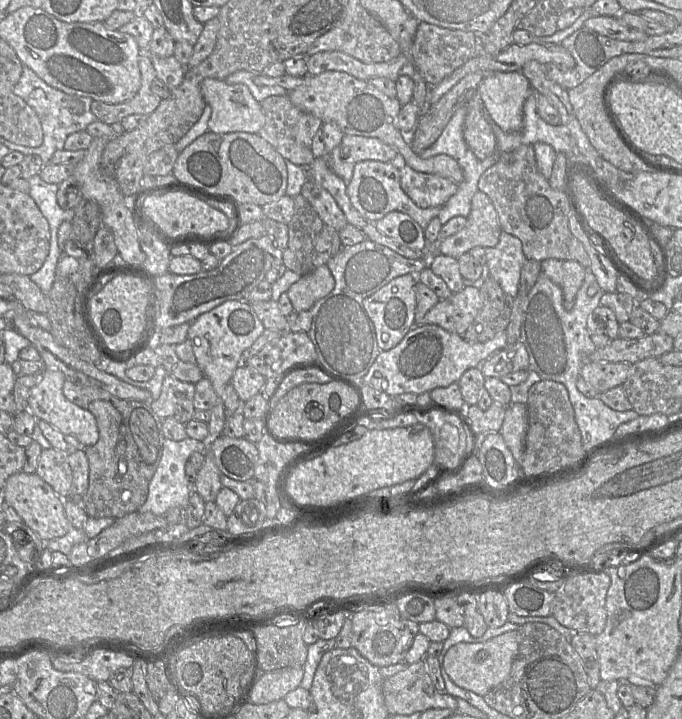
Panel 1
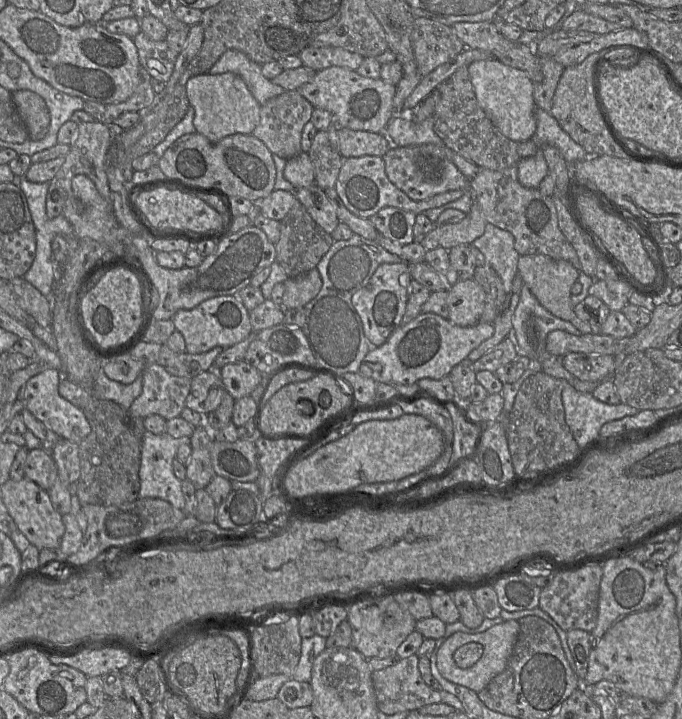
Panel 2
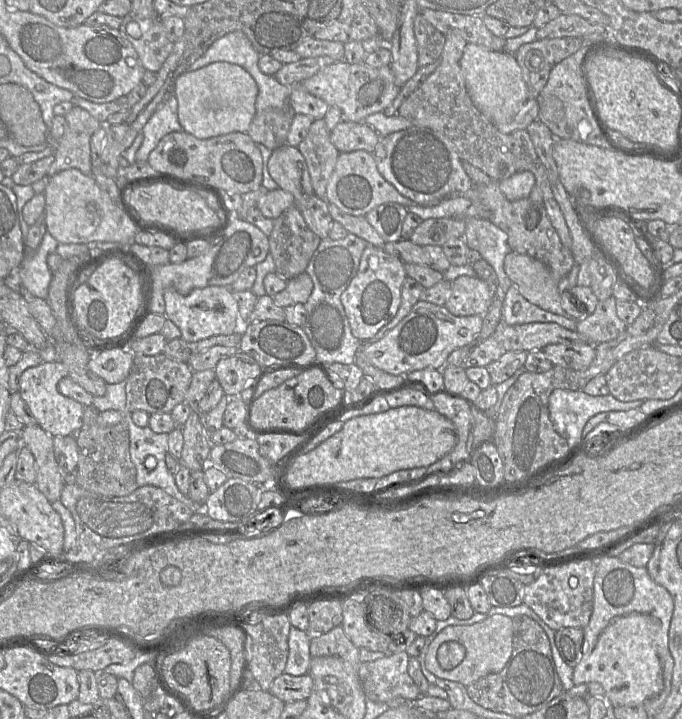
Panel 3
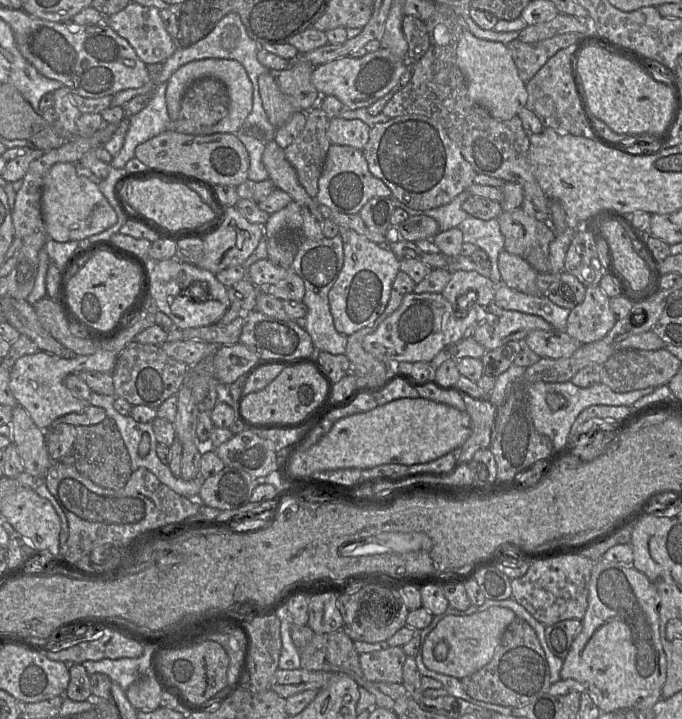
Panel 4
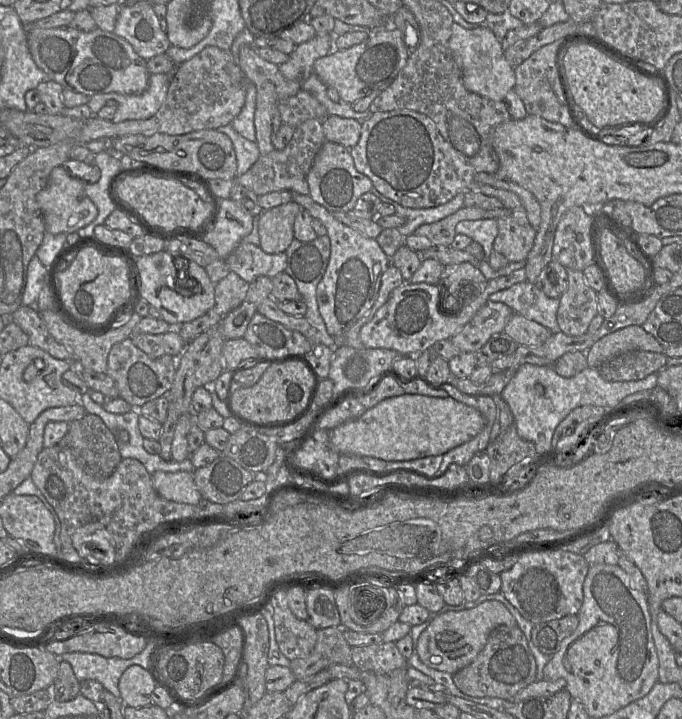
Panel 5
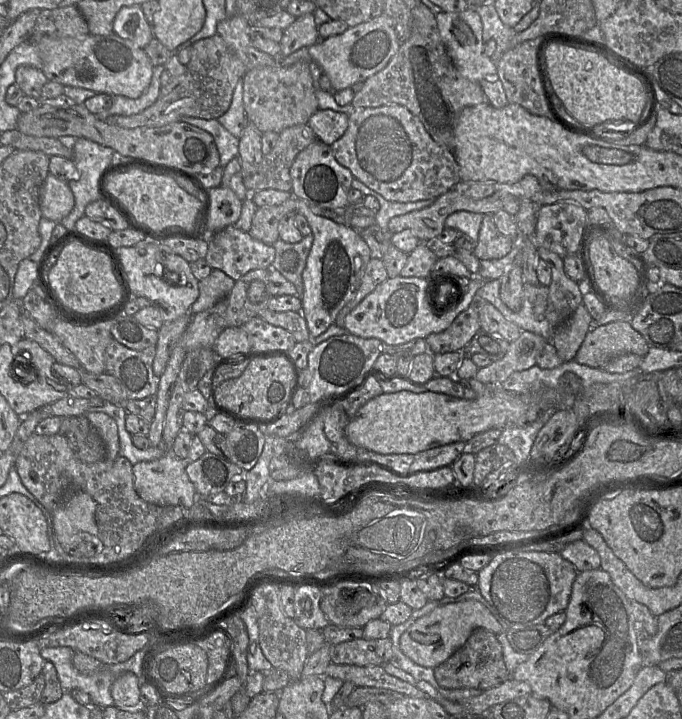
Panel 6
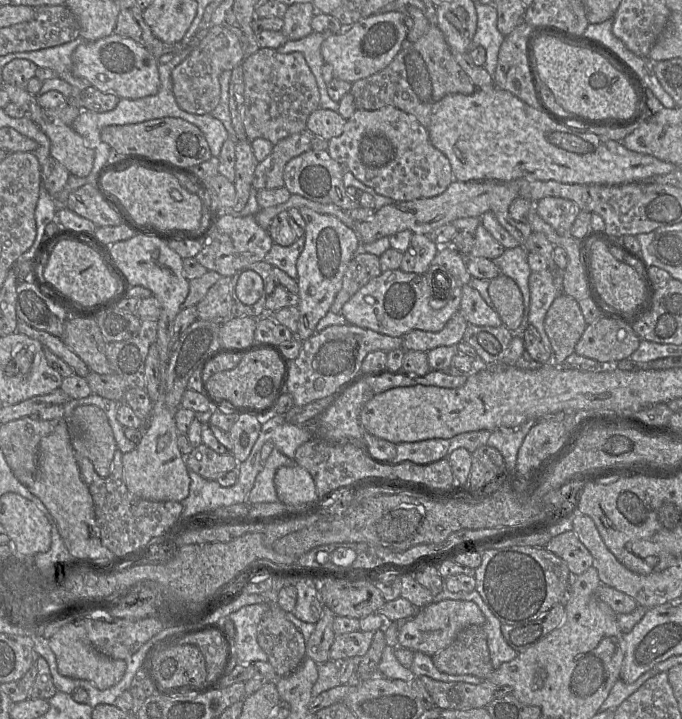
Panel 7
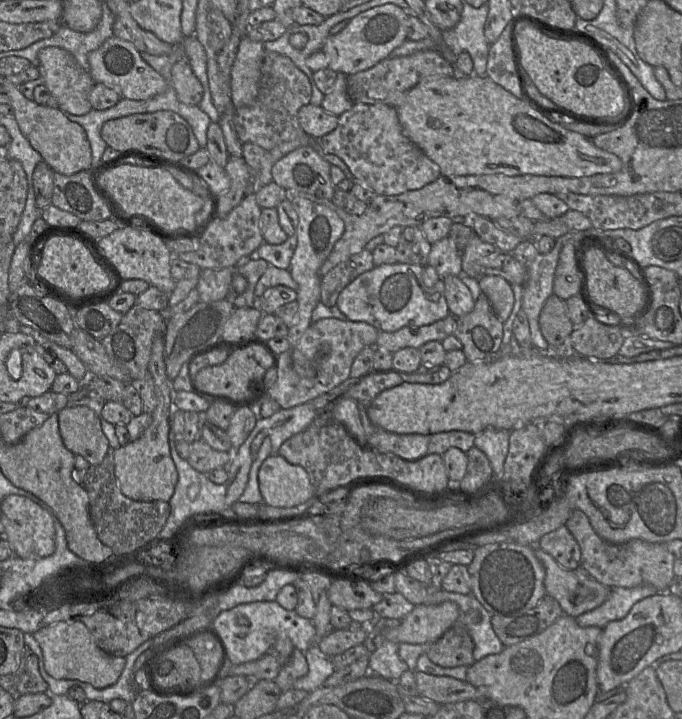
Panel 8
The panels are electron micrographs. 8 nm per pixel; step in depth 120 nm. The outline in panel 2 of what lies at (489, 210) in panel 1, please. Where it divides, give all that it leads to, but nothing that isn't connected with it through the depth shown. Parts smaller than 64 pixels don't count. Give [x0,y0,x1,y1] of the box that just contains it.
[420,203,487,250]

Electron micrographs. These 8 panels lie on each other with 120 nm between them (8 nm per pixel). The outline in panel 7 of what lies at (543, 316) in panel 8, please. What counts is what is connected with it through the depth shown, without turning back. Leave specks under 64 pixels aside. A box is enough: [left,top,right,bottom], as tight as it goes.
[544,294,586,366]

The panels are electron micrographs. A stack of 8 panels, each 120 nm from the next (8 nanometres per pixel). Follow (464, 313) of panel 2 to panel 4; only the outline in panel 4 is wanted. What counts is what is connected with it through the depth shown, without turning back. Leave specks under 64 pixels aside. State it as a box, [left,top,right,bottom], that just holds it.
[442,271,496,311]

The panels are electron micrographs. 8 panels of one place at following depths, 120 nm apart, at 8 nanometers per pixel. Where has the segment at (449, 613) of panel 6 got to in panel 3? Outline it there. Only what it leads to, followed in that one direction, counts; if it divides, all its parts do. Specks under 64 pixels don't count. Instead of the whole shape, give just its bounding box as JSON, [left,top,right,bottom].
[425,614,513,687]

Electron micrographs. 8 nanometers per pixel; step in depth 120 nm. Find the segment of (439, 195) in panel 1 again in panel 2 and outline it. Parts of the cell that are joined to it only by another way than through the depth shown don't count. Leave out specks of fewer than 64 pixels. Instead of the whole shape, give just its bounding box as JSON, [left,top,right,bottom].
[382,144,469,201]

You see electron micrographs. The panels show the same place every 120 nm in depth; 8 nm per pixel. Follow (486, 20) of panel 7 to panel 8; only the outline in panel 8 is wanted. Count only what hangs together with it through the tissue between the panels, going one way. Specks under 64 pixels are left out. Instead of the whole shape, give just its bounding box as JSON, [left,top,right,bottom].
[441,2,490,77]

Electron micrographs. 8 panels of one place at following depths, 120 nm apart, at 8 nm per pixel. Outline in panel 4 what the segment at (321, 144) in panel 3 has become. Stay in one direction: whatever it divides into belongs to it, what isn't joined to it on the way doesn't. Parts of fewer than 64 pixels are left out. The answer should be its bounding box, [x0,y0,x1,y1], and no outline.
[284,106,331,198]

